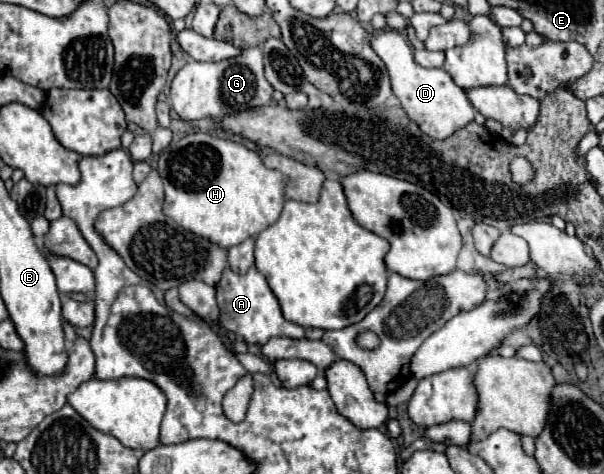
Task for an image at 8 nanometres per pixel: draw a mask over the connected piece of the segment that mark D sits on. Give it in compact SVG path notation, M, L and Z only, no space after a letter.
M395 29L373 31L369 37L369 45L373 47L373 51L377 51L381 61L385 63L391 77L393 93L401 101L401 107L419 125L423 133L435 139L445 139L473 121L475 109L469 103L465 91L457 87L455 81L443 69L425 69L417 65L413 59L413 49L409 49L411 45L407 41L407 35Z

